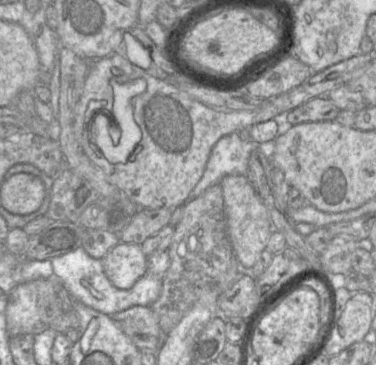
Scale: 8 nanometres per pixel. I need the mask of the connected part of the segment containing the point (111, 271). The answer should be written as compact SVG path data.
M122 242L101 259L107 278L121 290L131 289L138 279L147 274L147 261L148 257L140 245Z

